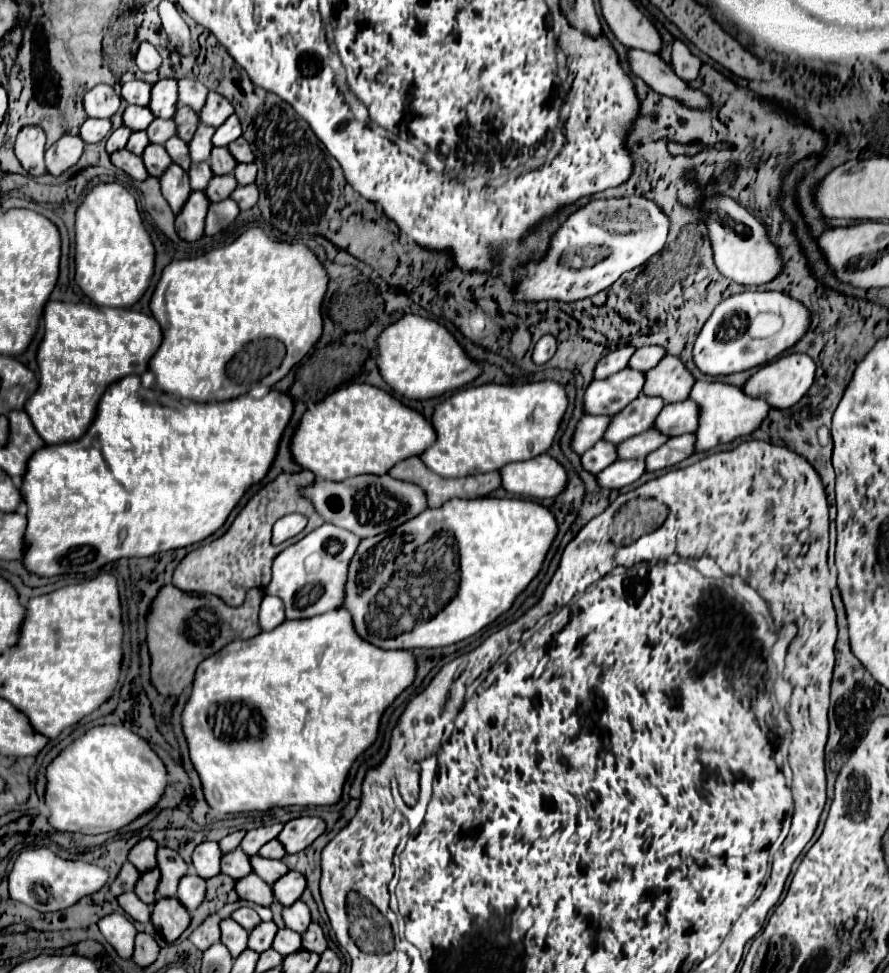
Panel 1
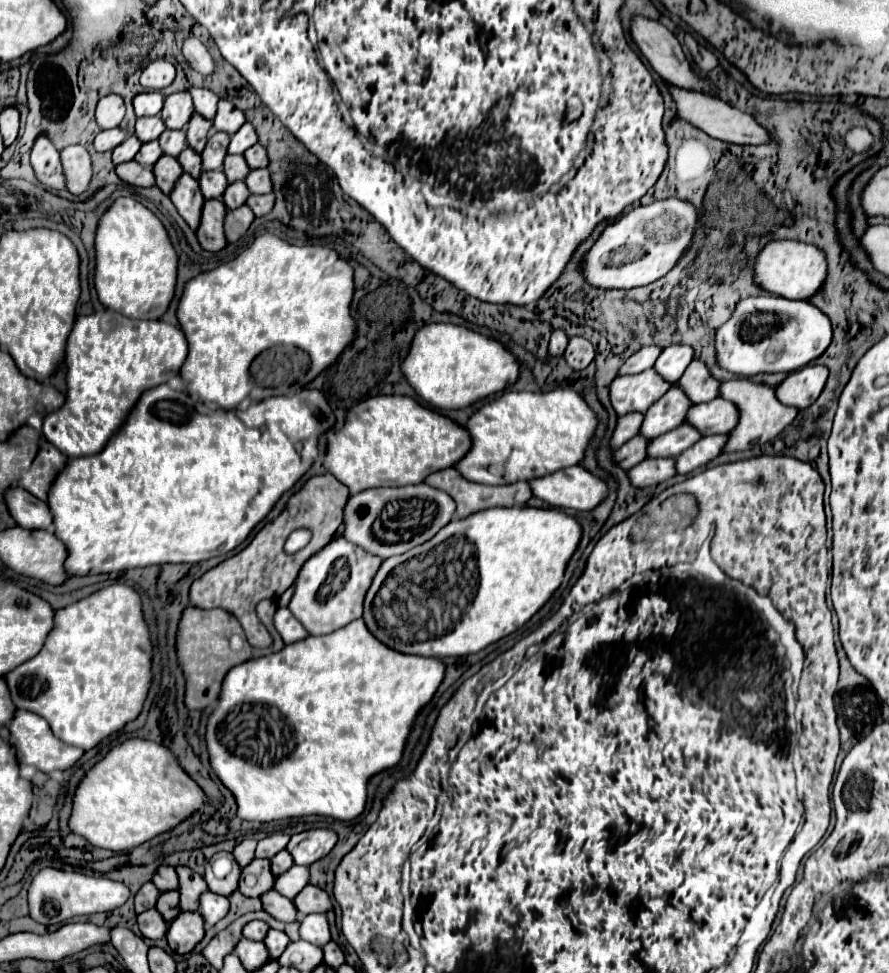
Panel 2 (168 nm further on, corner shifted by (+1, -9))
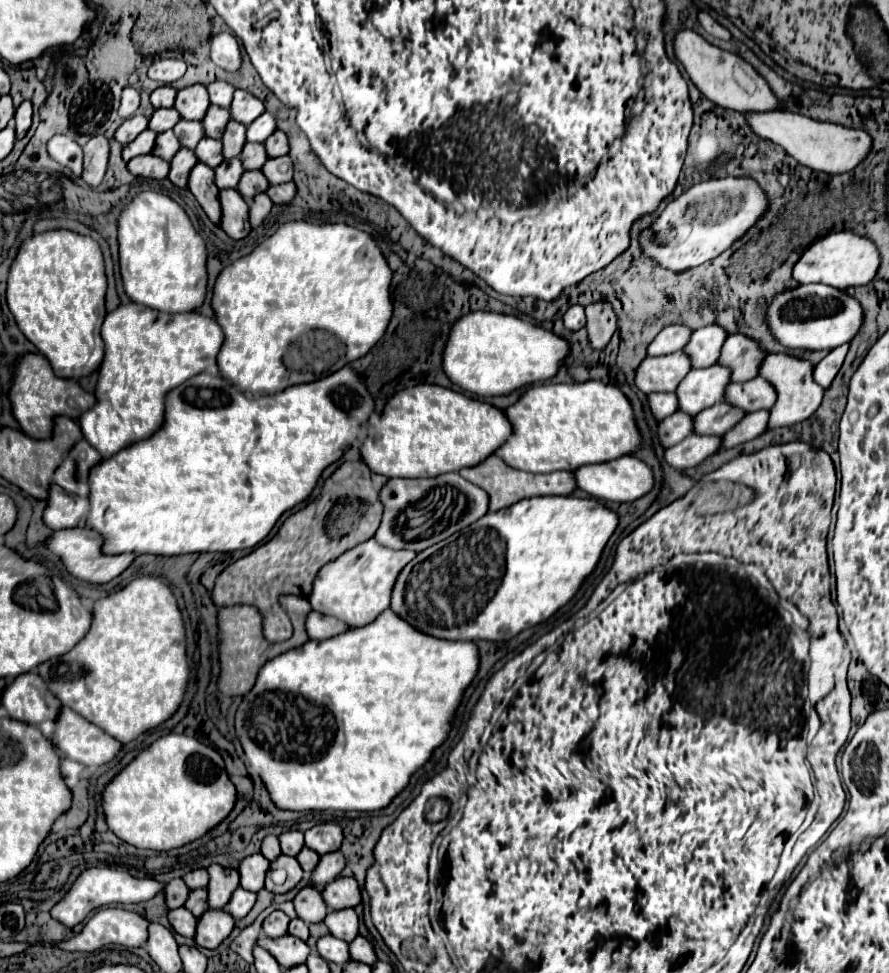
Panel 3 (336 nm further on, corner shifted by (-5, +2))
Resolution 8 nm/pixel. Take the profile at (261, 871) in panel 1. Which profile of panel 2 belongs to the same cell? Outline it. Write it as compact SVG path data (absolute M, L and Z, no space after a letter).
M294 865L292 871L276 877L276 891L280 891L288 899L294 899L308 883L310 883L310 871L308 871L308 867Z

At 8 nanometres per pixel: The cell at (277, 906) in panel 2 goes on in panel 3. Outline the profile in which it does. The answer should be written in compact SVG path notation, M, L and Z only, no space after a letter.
M304 886L298 890L298 894L294 896L294 910L298 914L300 920L304 920L306 924L310 922L322 922L328 908L320 896L318 890L314 890L312 886Z

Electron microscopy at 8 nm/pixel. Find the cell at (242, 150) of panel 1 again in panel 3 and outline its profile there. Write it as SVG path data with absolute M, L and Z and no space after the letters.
M276 130L274 134L270 134L270 136L266 138L264 146L266 146L268 158L276 158L276 156L288 154L288 140L286 140L286 134L284 134L284 132L278 132L278 130Z

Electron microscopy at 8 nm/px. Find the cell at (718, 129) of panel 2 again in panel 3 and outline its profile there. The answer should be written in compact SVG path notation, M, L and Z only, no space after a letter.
M788 110L746 112L744 120L756 136L782 146L800 164L812 170L826 172L826 174L850 172L854 166L858 166L866 158L872 146L872 138L866 130L854 130L854 128L844 128L840 124L818 122L796 112L788 112Z

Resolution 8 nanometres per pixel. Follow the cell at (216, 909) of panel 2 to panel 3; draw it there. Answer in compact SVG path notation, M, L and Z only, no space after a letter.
M236 888L234 890L234 896L228 900L228 904L226 904L224 910L230 912L230 916L234 920L238 920L238 918L244 918L248 914L248 910L254 904L254 900L256 900L256 894L254 892L248 892L244 888Z

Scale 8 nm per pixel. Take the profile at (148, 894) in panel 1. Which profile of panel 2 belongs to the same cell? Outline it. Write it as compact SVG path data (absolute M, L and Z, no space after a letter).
M166 891L160 895L156 909L162 913L162 917L172 923L180 915L180 893L178 891Z

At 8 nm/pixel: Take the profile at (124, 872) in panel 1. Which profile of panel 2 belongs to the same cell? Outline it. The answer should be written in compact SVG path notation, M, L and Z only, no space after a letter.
M146 883L136 895L134 895L134 909L136 913L142 913L146 909L156 907L156 901L160 897L160 889L154 887L154 883Z

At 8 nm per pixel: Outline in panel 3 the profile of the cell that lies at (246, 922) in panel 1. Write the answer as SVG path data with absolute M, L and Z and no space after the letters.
M274 910L268 918L264 918L264 922L262 922L262 932L264 932L268 938L284 936L284 934L286 934L286 928L288 928L288 922L290 922L290 918L288 918L284 912Z

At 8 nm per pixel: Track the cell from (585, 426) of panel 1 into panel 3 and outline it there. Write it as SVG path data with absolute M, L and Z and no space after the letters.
M660 392L660 394L650 394L648 396L648 408L650 408L650 412L656 420L662 420L662 418L676 412L678 402L676 402L676 396L672 392L670 394Z

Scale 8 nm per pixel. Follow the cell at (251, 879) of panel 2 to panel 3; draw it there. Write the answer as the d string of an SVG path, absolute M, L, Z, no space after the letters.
M282 854L274 862L270 862L270 872L266 872L264 888L274 894L284 894L290 888L294 888L300 880L302 880L302 868L296 862L296 858Z

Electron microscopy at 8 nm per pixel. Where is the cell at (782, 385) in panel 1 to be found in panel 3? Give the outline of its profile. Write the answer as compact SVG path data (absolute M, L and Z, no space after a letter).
M842 344L838 348L834 348L826 358L822 358L812 370L814 382L820 384L822 388L828 388L830 382L834 380L834 376L838 374L838 370L846 358L846 352L848 352L848 344Z

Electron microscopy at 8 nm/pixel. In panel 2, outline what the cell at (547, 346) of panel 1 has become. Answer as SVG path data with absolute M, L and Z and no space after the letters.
M556 329L552 333L552 339L550 339L550 347L548 347L548 353L550 355L562 355L568 347L568 335L562 331L562 329Z

